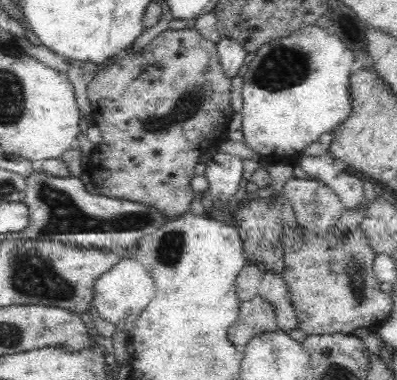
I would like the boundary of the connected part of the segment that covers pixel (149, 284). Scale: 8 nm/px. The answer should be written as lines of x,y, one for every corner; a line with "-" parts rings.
120,259
116,267
111,268
96,280
93,291
93,304
99,311
99,319
114,323
118,330
130,333
132,325
143,309
155,296
155,284
145,267
136,259

